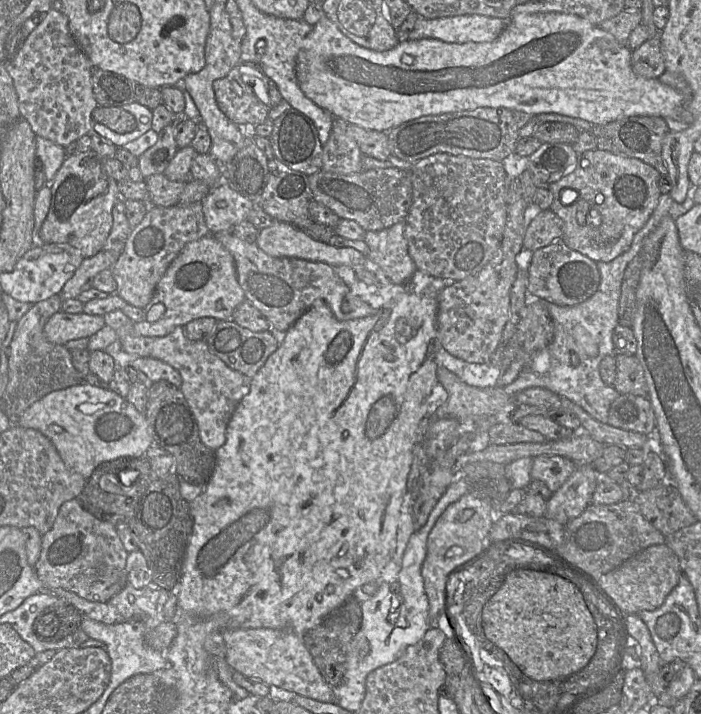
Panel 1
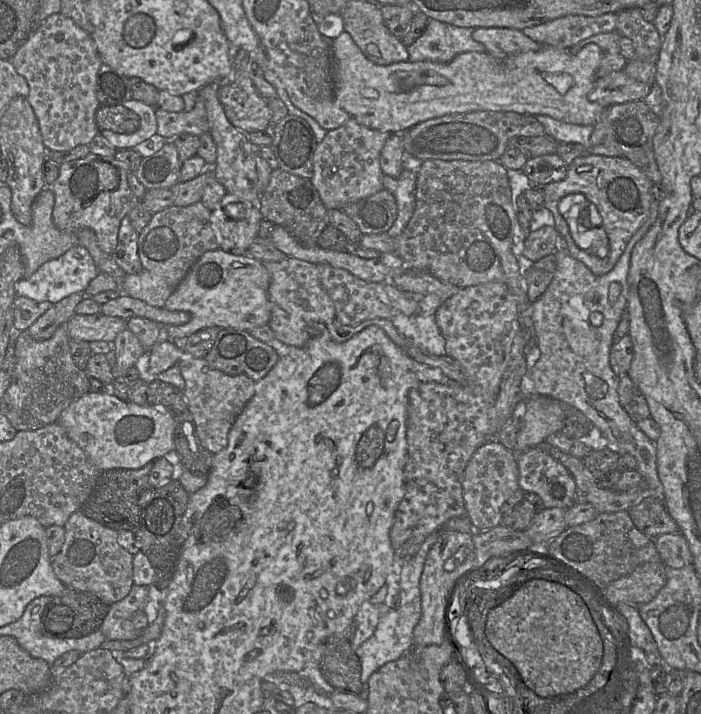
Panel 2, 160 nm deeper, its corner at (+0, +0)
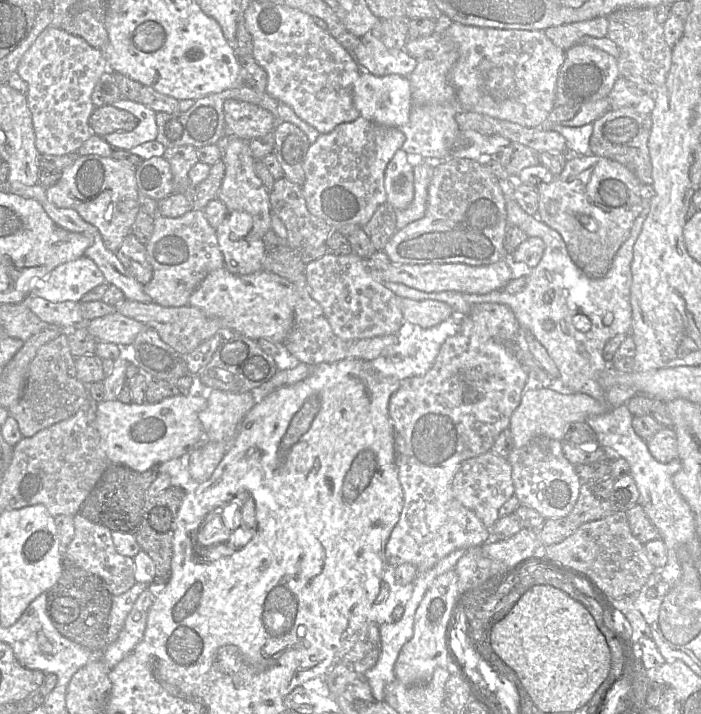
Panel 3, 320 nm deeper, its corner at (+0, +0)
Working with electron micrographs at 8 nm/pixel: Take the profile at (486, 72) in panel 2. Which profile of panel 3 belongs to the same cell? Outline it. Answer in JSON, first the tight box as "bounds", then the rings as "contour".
{"bounds":[353,71,412,127],"contour":[[[364,71],[354,85],[353,102],[366,120],[387,127],[401,127],[408,123],[412,109],[410,80],[398,74],[378,77]]]}

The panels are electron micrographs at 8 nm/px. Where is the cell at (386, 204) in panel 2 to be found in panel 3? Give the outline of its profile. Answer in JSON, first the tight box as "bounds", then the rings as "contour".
{"bounds":[362,202,398,251],"contour":[[[388,202],[383,203],[362,228],[369,236],[375,249],[384,251],[388,241],[398,231],[394,208]]]}

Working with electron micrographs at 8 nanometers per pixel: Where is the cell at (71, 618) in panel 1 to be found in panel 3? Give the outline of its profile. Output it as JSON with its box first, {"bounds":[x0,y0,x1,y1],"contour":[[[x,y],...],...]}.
{"bounds":[46,556,114,655],"contour":[[[63,556],[61,576],[56,584],[46,591],[46,594],[47,614],[58,632],[65,638],[88,649],[92,655],[103,655],[108,646],[107,634],[114,597],[105,582],[99,576],[82,569],[71,561],[66,561]]]}

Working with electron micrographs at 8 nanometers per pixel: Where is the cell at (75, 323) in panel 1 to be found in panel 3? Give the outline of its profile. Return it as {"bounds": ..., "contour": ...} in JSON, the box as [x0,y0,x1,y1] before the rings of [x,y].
{"bounds":[86,312,146,347],"contour":[[[115,312],[88,321],[86,328],[98,342],[115,343],[122,347],[128,347],[133,344],[136,336],[146,326]]]}

